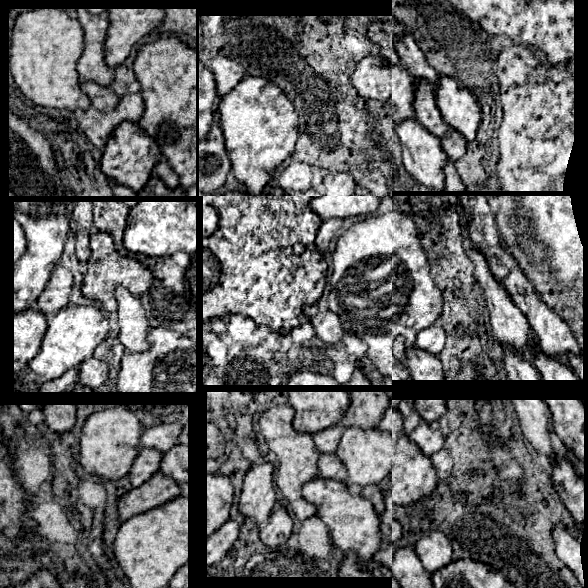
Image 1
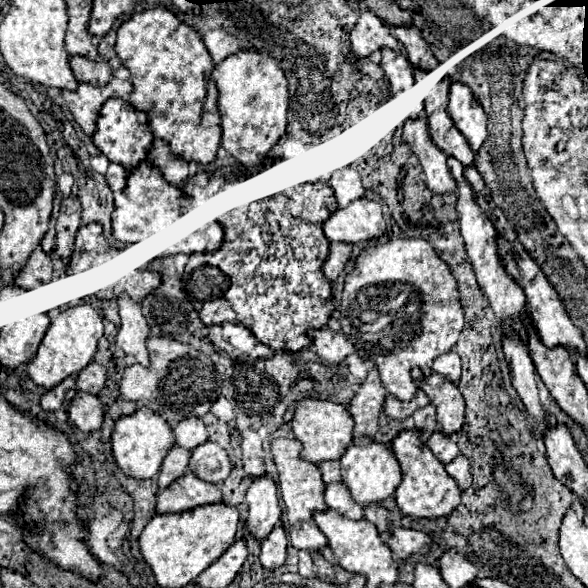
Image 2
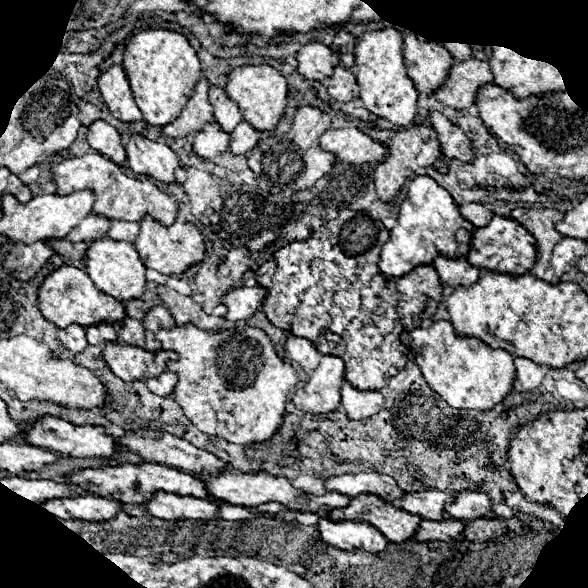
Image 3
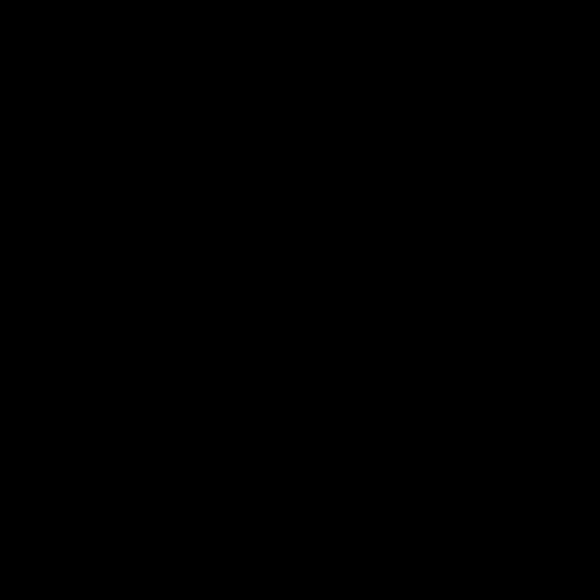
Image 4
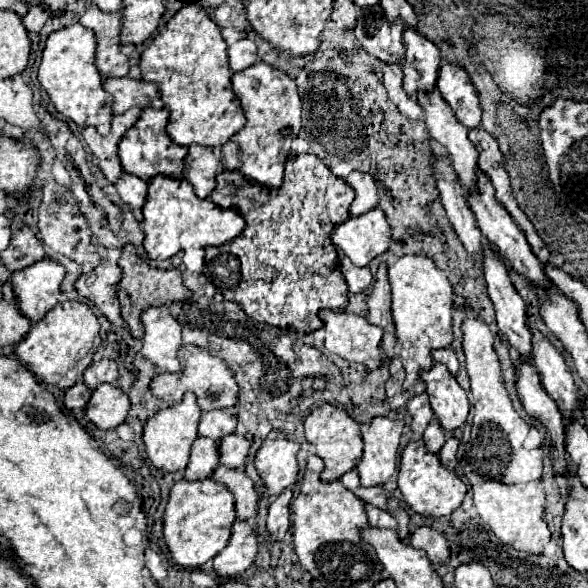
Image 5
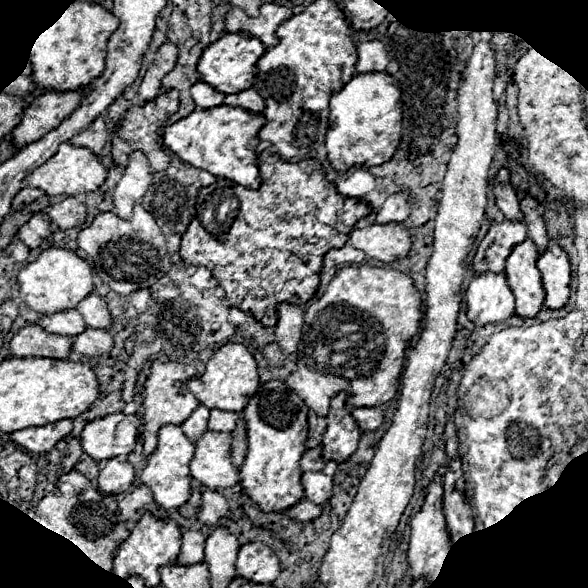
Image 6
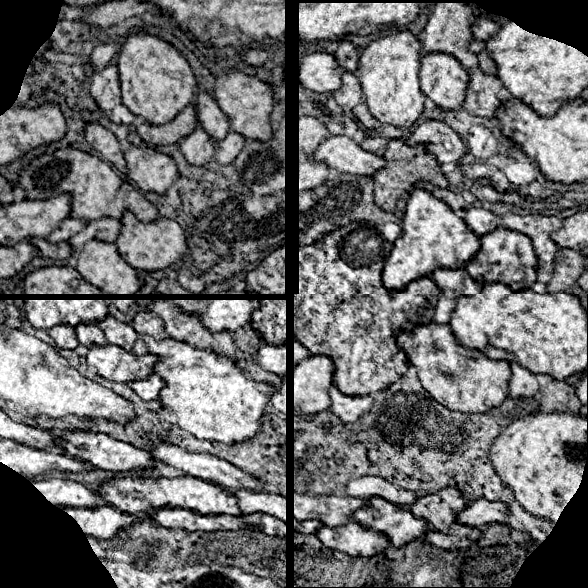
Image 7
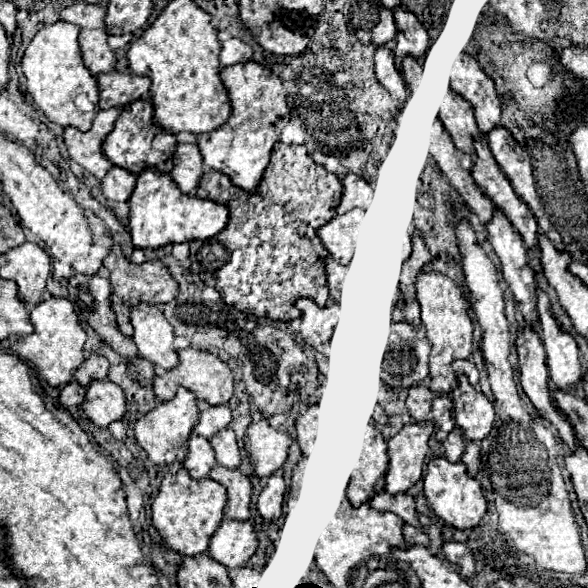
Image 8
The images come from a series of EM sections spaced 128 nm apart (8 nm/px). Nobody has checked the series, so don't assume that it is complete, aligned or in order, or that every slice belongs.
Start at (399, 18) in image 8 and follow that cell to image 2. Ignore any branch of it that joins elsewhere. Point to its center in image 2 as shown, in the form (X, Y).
(436, 93)

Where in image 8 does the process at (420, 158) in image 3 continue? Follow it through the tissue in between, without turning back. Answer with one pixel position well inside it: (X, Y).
(131, 284)

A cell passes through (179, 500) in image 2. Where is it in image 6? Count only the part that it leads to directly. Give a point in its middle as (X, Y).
(34, 342)

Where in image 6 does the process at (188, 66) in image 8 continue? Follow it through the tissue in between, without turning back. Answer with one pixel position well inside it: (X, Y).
(315, 57)

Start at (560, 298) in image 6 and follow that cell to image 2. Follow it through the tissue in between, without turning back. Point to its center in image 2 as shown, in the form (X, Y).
(467, 113)

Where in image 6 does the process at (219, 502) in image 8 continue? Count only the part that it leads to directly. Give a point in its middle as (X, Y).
(20, 393)

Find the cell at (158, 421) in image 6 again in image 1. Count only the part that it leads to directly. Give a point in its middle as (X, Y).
(299, 455)

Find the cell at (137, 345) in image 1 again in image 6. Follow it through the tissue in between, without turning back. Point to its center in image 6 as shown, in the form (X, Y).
(136, 182)

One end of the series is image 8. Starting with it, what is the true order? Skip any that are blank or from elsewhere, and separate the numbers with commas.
8, 5, 7, 3, 2, 1, 6

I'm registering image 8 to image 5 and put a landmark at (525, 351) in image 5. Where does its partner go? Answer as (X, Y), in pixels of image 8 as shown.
(543, 358)

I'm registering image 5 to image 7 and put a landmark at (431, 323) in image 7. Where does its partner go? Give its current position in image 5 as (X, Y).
(240, 163)

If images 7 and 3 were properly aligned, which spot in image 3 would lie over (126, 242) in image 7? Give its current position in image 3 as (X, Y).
(135, 246)

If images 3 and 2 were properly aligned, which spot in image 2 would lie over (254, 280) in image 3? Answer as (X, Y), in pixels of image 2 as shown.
(312, 348)

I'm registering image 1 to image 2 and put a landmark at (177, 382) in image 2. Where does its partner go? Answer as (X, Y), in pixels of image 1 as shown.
(184, 377)

